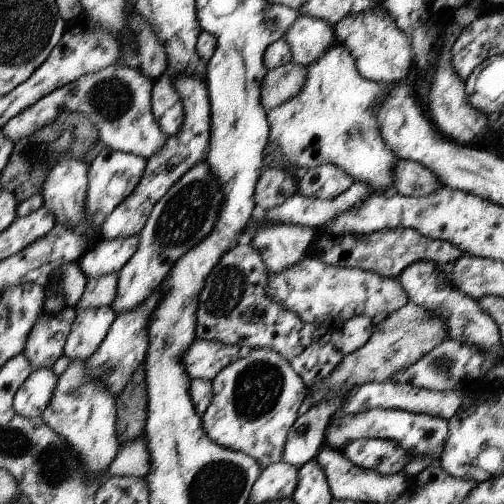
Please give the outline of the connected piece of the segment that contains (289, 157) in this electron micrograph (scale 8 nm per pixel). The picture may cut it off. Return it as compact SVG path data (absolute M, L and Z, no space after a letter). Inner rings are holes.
M341 43L334 44L317 60L306 67L305 84L300 93L280 107L267 112L270 135L265 147L265 167L280 168L288 165L300 173L329 163L342 168L354 181L368 184L376 193L394 192L393 167L400 160L385 146L381 138L375 112L377 105L387 97L389 90L397 84L375 82L363 78L357 70L354 58Z

